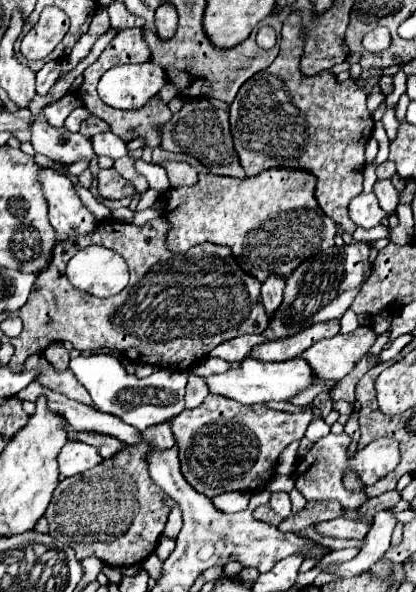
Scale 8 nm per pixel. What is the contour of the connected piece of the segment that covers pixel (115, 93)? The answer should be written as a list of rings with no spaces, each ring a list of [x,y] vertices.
[[[151,62],[115,66],[99,80],[99,98],[119,110],[137,110],[167,84],[163,70]]]

